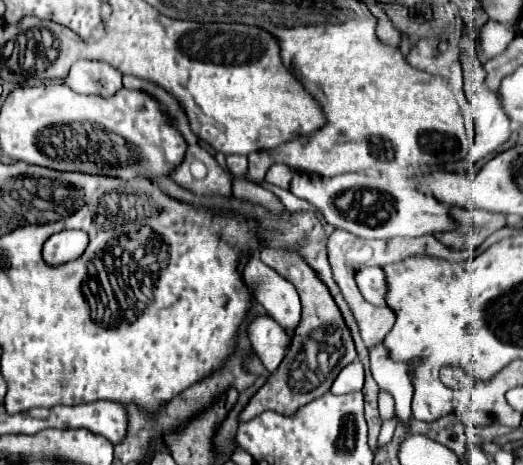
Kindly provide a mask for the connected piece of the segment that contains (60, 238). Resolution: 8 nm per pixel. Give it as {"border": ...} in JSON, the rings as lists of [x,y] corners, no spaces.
{"border":[[[64,230],[50,236],[44,244],[42,256],[48,264],[64,264],[82,256],[88,246],[88,236],[82,230]]]}

